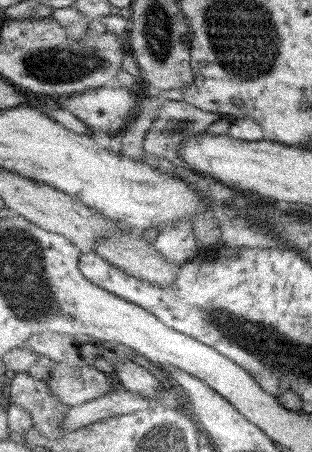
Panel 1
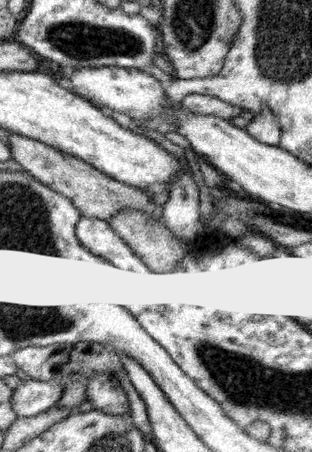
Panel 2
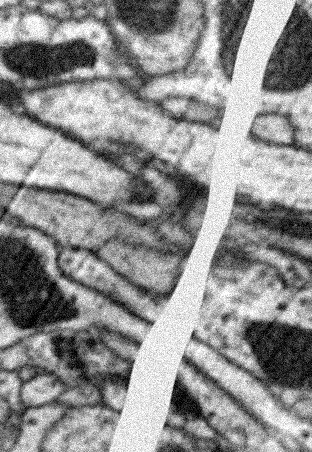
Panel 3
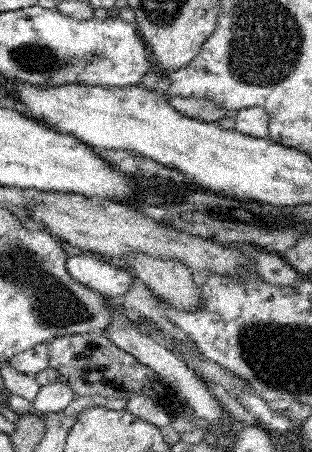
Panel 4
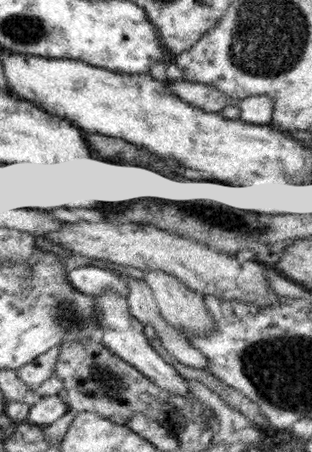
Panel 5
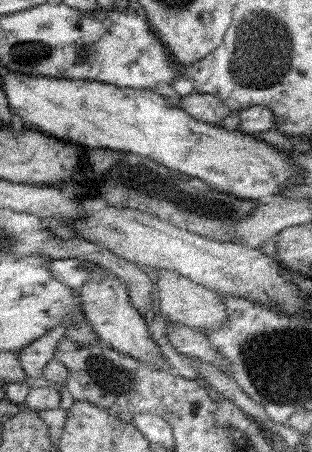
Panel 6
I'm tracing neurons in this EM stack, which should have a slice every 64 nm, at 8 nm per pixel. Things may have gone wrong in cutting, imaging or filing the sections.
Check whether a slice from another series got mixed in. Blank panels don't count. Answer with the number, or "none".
none

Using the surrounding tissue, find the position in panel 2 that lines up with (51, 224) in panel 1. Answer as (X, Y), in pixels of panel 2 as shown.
(59, 185)

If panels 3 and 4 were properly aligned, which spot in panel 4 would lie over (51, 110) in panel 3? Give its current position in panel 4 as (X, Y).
(65, 114)

